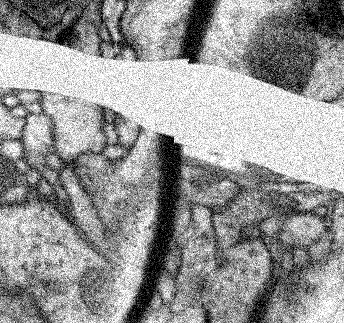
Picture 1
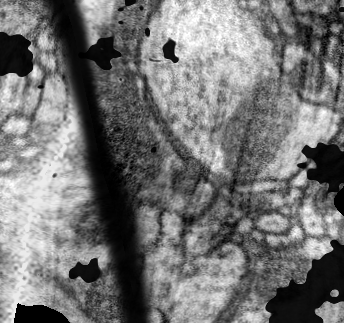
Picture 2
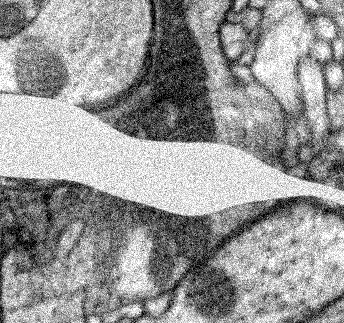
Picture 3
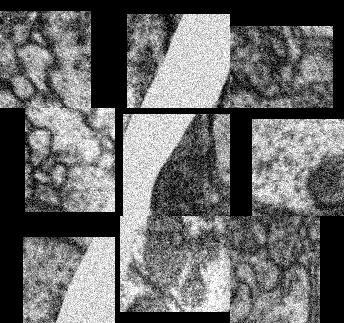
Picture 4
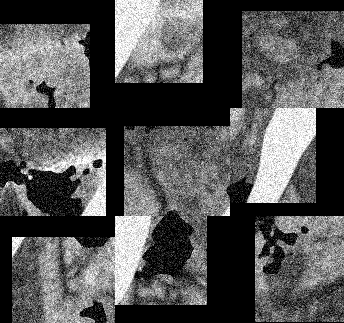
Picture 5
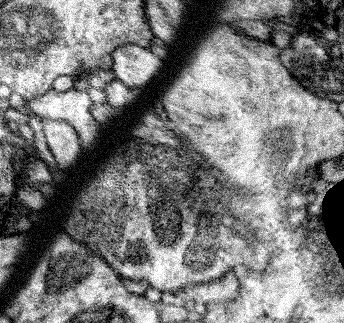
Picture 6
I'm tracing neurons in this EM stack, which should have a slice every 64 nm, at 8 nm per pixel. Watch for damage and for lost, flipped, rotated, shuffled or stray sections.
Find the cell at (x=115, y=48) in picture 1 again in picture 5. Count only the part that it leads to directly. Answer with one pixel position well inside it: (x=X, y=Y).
(x=157, y=291)

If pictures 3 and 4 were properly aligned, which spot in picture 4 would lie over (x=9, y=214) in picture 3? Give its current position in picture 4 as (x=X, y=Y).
(x=300, y=239)

